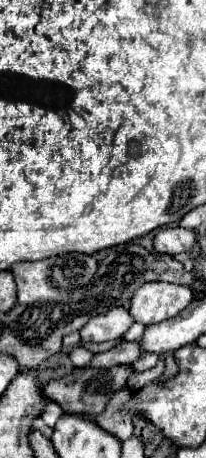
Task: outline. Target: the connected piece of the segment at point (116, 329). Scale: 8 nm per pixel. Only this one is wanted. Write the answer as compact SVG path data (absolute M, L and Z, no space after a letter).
M113 307L103 315L95 315L87 321L87 325L79 331L81 333L81 341L113 341L113 339L121 339L123 333L135 323L135 319L131 317L131 313L125 307Z

